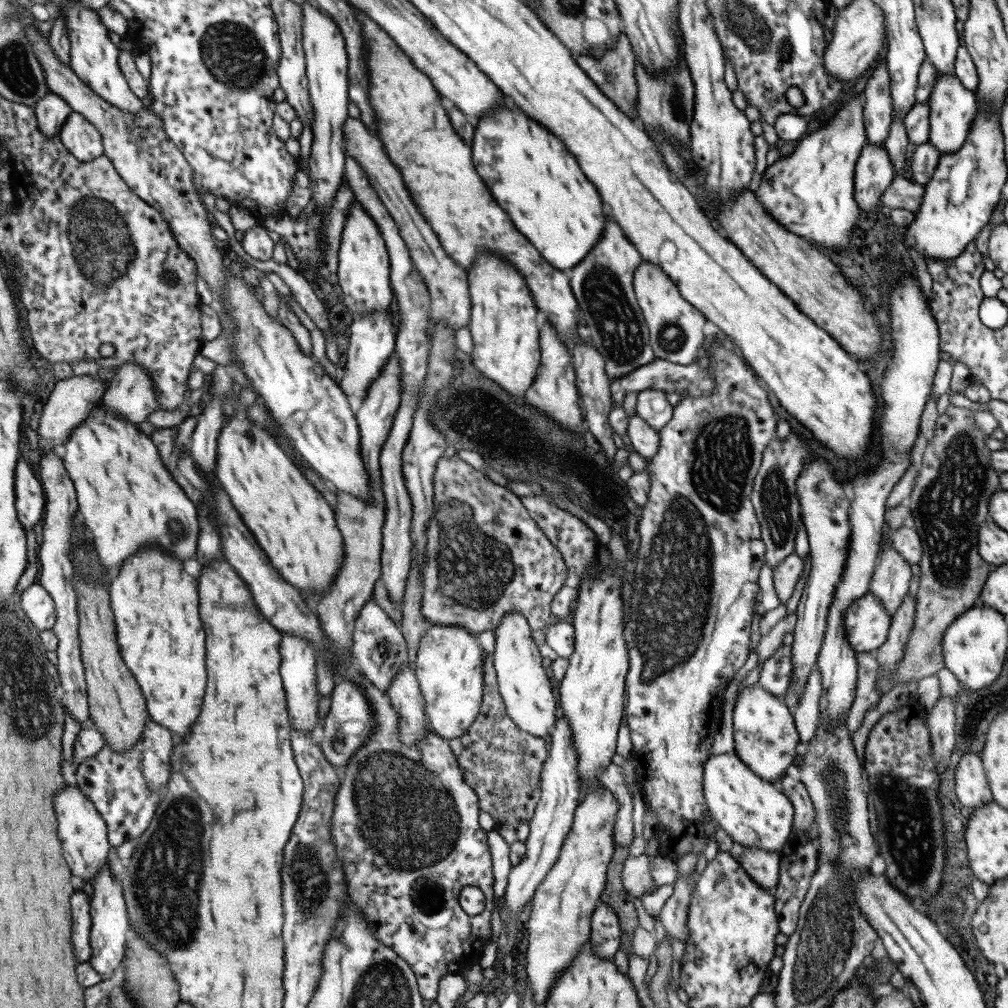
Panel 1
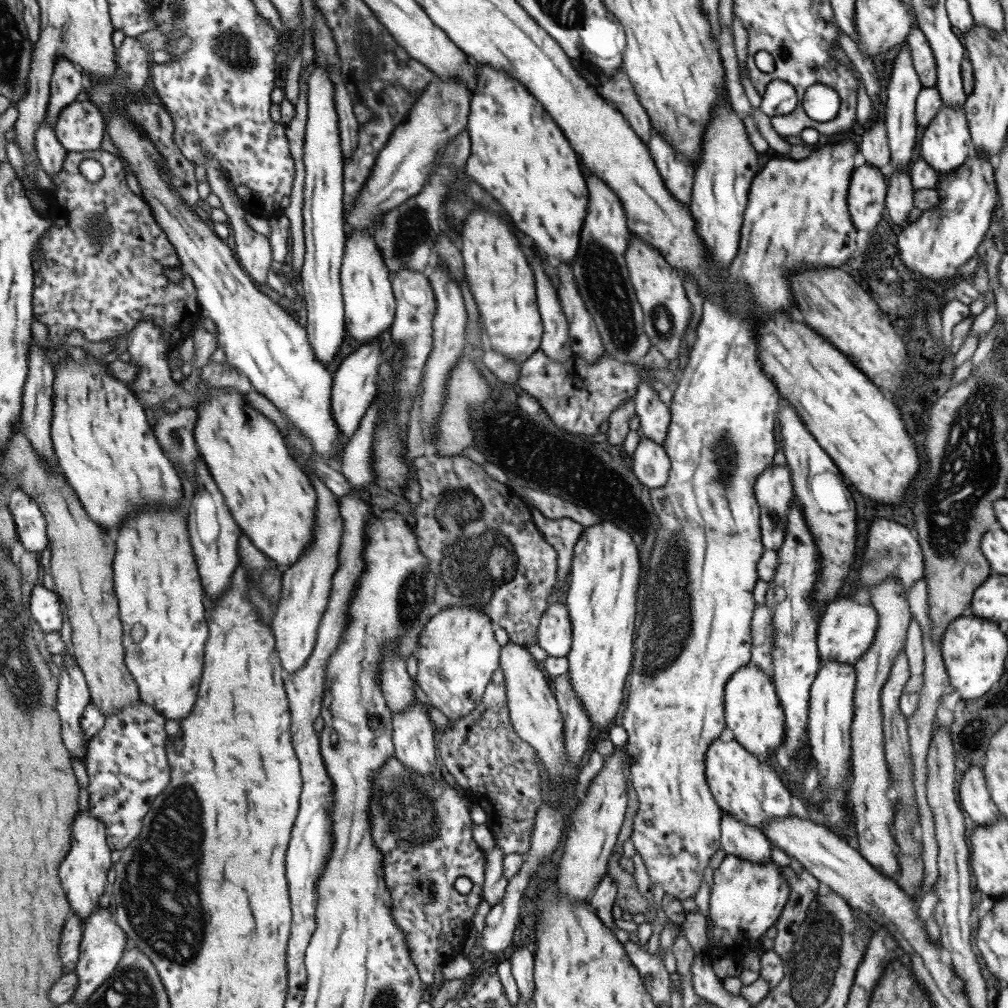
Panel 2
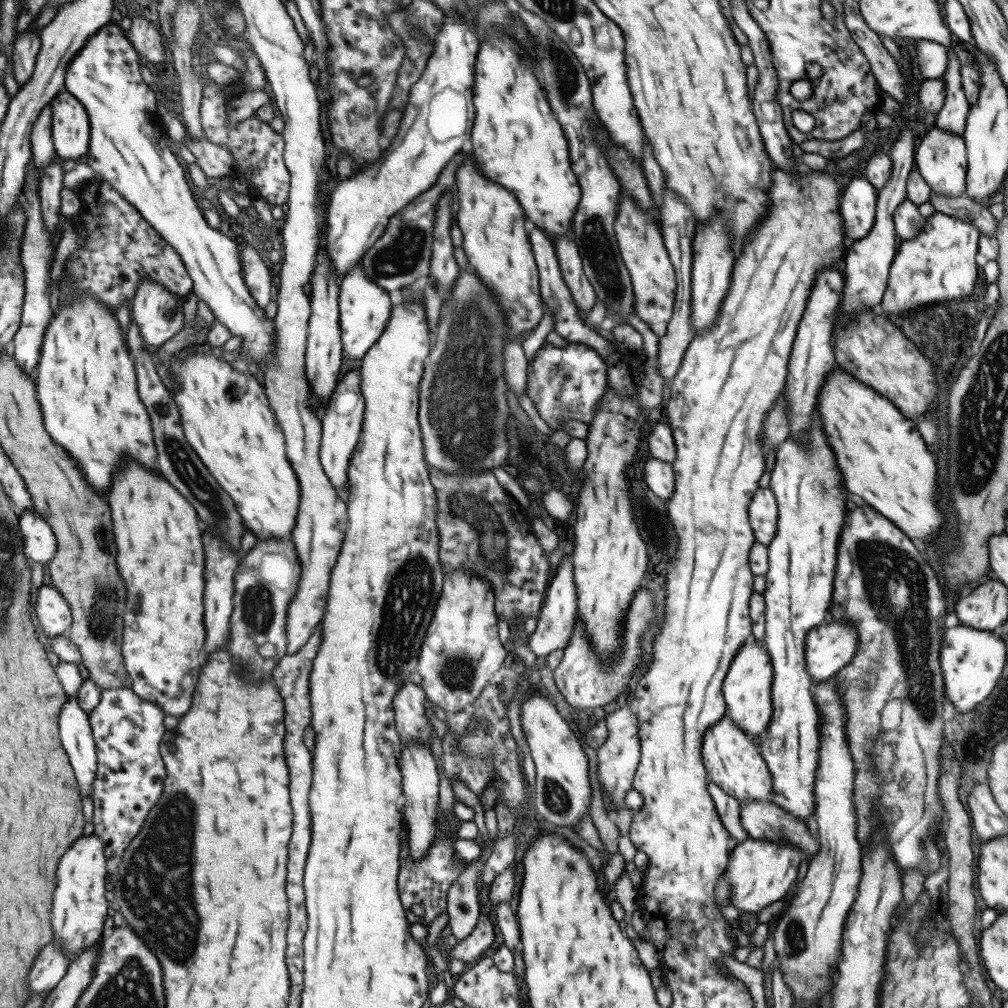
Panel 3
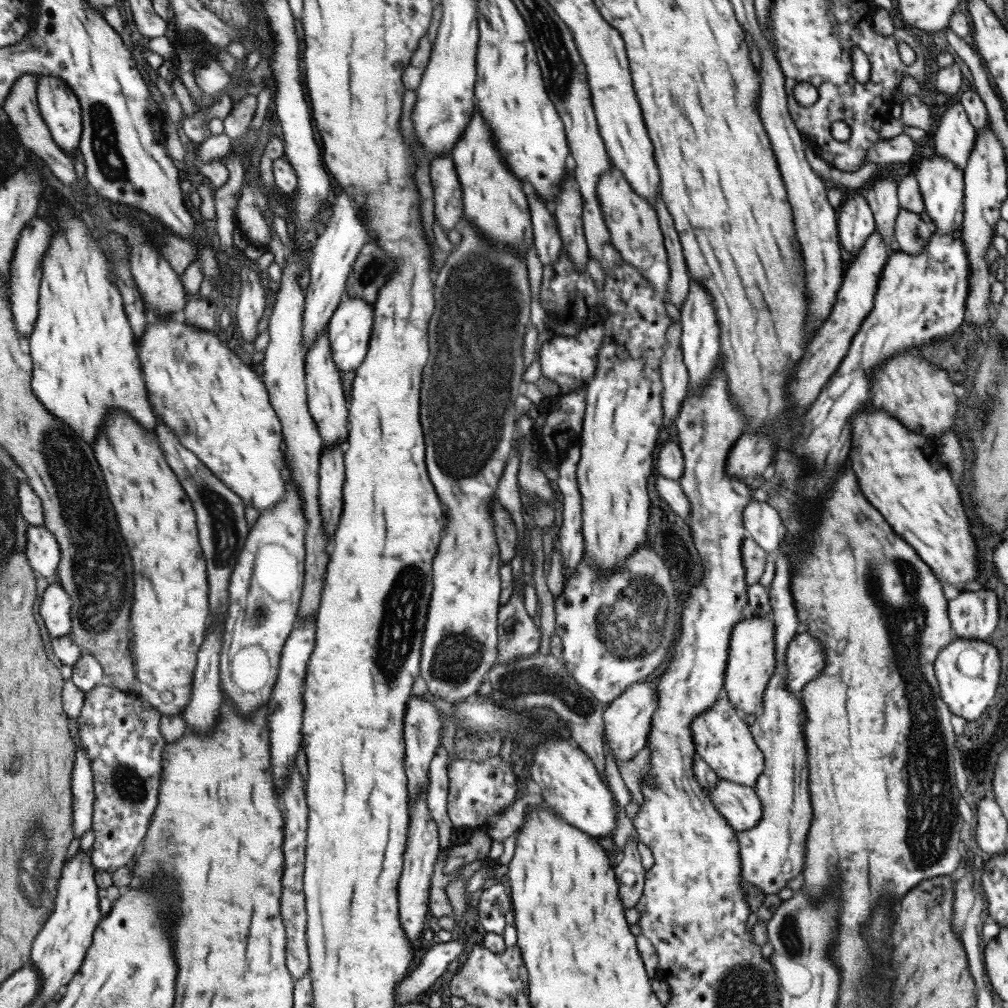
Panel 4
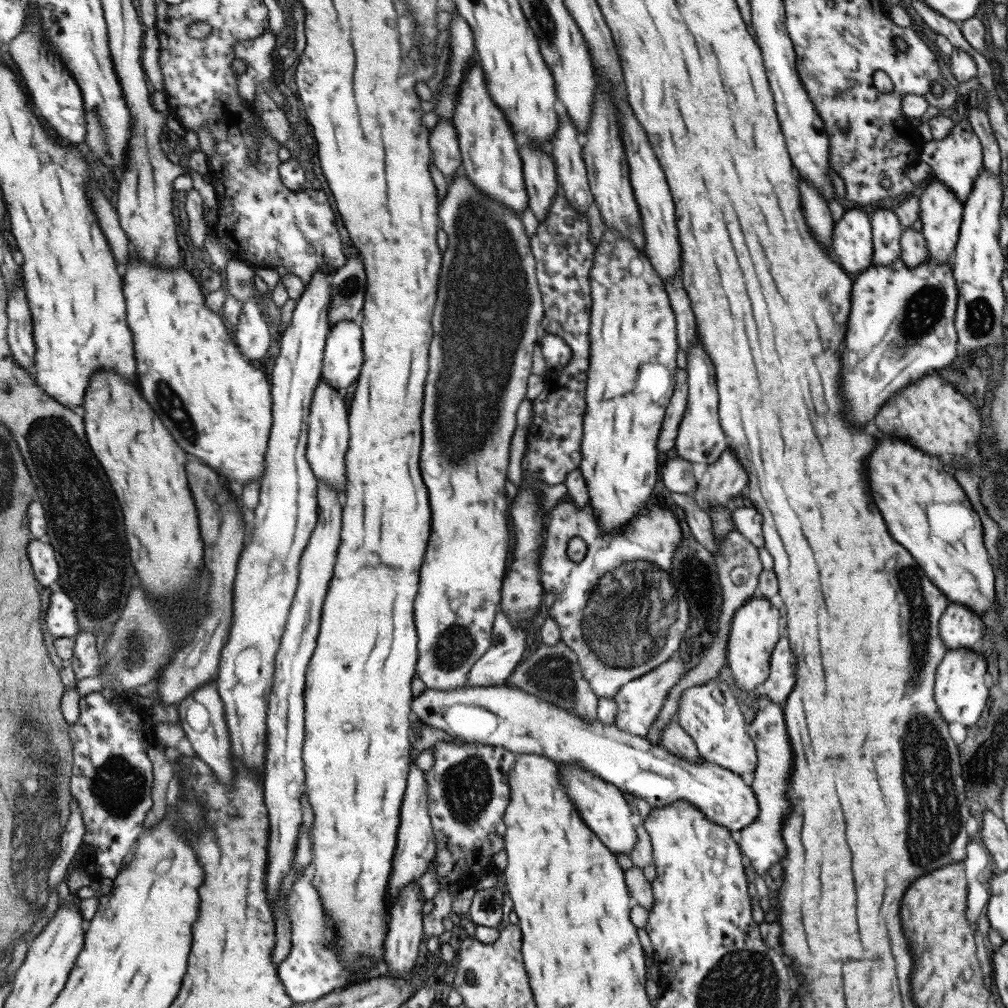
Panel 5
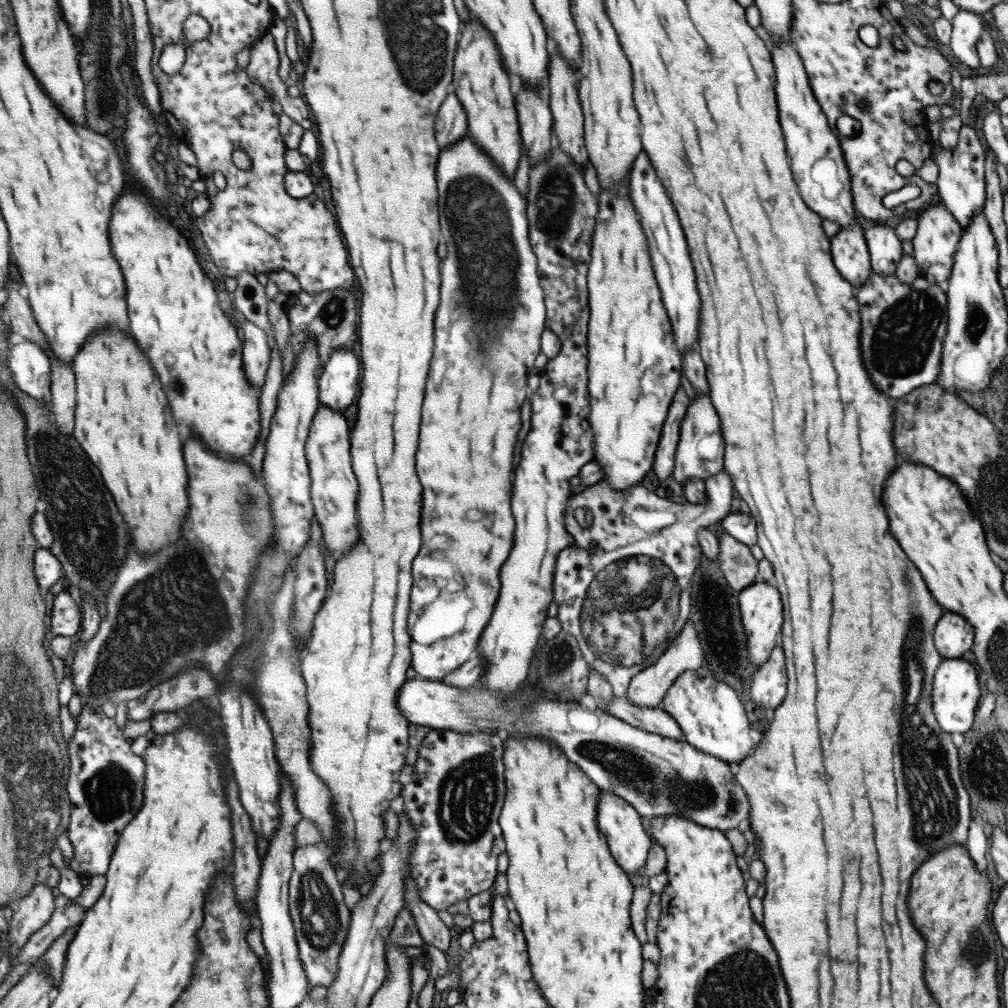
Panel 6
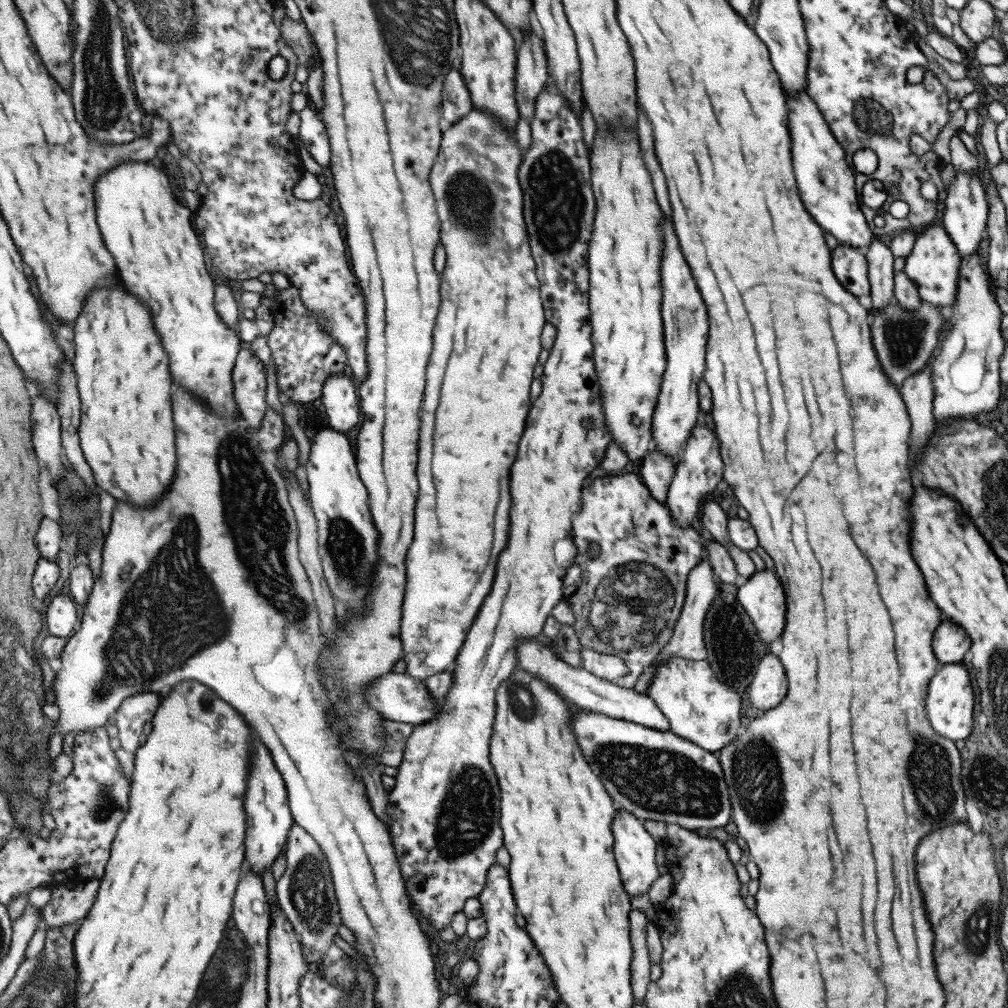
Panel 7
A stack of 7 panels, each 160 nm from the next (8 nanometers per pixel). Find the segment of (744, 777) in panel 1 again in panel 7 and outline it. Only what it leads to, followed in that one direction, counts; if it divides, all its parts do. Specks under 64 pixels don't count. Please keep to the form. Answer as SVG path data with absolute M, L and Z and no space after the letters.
M677 656L662 660L645 695L665 716L669 731L707 752L716 754L722 750L736 739L741 729L739 696L717 680L706 660L685 660Z

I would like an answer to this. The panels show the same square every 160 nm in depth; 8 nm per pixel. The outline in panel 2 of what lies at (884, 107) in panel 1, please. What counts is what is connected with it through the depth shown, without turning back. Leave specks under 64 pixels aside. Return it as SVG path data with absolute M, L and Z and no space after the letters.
M875 118L869 128L865 128L861 137L857 155L860 162L869 163L879 170L889 163L890 152L884 119Z

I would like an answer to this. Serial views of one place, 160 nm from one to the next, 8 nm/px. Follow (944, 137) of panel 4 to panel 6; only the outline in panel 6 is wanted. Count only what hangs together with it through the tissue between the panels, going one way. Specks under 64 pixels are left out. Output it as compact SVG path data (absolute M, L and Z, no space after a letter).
M962 126L958 130L958 140L955 150L939 148L935 154L933 163L937 165L938 175L934 182L936 186L937 200L941 201L947 212L953 216L953 220L959 224L962 230L967 228L969 220L975 218L984 206L986 192L984 189L984 163L985 154L983 146L977 138L977 132L968 126Z

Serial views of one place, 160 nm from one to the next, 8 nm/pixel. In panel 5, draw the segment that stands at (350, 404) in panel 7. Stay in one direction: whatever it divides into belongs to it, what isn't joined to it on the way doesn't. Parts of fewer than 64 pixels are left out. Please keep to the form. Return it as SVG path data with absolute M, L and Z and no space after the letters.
M345 319L330 327L324 357L324 378L344 392L361 374L362 332L358 320Z

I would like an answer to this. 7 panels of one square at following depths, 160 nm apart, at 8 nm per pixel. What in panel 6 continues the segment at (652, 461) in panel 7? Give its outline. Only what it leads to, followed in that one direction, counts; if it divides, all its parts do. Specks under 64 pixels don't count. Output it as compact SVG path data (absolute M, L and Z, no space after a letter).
M679 387L674 392L671 404L668 406L654 452L652 471L659 481L665 480L674 467L674 452L679 435L678 428L685 414L686 406L687 396L683 387Z

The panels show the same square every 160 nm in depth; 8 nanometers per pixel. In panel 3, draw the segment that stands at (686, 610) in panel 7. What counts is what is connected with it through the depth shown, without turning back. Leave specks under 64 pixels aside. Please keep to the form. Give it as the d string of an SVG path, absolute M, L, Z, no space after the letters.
M627 704L605 715L607 738L596 751L596 775L600 788L608 794L610 804L624 807L625 791L632 788L632 778L638 765L639 741L634 714Z

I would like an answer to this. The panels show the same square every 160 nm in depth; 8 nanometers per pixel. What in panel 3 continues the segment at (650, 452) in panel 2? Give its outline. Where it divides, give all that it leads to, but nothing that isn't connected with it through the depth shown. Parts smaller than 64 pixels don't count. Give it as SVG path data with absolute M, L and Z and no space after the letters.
M649 455L644 463L643 470L643 478L649 490L655 496L667 500L674 489L672 463L663 462Z

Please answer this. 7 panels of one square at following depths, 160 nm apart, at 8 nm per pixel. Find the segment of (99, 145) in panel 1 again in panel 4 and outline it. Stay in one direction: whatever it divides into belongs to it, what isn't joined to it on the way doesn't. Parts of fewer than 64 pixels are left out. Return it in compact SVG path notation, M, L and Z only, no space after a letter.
M38 74L37 96L40 110L55 143L65 152L79 151L84 134L80 100L69 83L50 74Z

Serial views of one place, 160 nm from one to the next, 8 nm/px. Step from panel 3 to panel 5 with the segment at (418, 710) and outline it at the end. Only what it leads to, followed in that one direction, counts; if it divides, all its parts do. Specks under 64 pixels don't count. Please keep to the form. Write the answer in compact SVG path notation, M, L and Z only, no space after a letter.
M413 755L413 766L409 766L409 794L405 794L405 806L401 806L401 850L397 850L397 874L393 874L393 886L389 886L389 890L393 890L393 900L398 897L402 886L421 876L434 858L436 846L427 814L427 795L424 772L416 765L416 755Z

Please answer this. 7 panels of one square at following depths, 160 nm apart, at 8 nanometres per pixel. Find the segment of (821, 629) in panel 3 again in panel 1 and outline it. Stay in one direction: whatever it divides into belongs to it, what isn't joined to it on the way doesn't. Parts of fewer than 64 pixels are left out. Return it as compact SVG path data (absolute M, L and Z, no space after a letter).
M865 594L849 604L844 614L843 632L854 652L875 652L887 639L890 616L873 594Z

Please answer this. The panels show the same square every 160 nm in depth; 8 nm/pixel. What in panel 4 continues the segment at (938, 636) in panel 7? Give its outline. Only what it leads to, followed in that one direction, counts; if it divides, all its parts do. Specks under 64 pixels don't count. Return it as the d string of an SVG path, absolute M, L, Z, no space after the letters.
M993 590L960 592L946 607L954 638L987 641L997 626L999 612Z

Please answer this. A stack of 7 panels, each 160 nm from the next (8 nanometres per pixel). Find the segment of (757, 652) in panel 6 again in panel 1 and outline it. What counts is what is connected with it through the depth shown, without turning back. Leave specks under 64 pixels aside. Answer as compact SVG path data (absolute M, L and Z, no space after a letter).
M758 683L737 689L732 710L733 753L755 776L778 784L795 757L800 756L799 736L791 710L782 698L775 698Z

